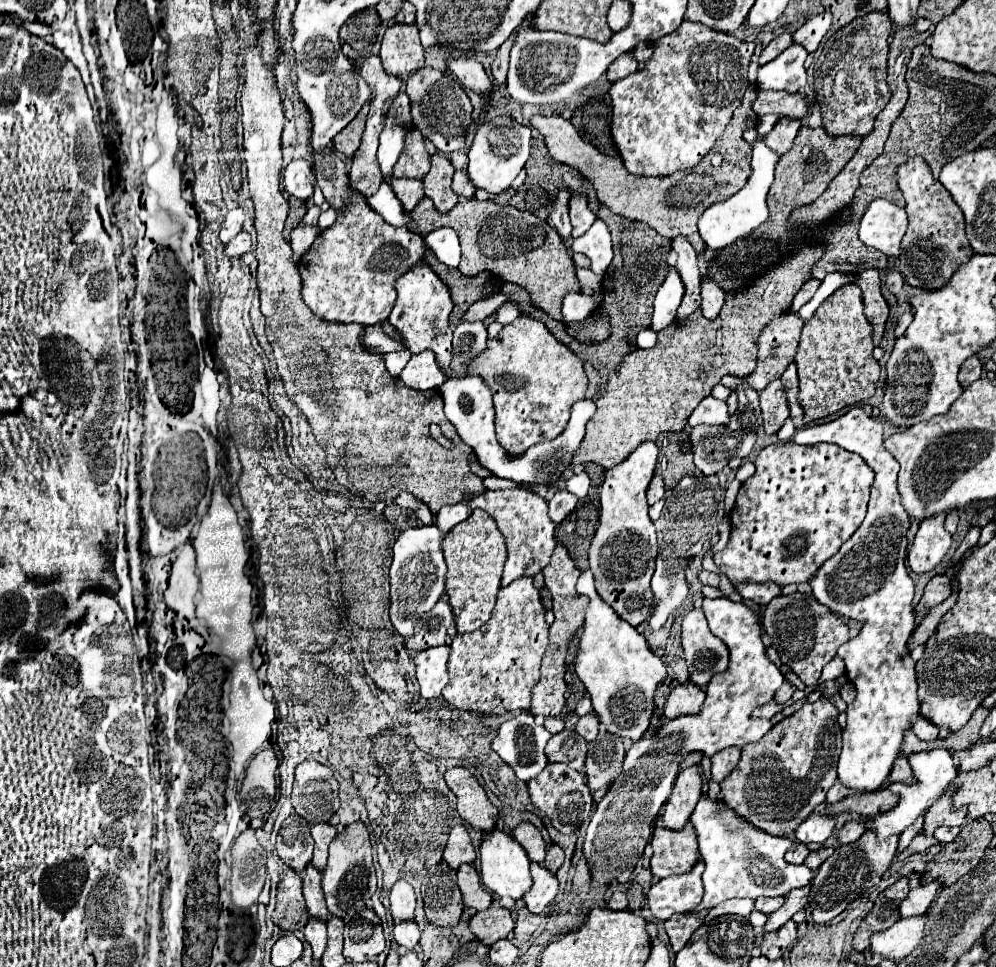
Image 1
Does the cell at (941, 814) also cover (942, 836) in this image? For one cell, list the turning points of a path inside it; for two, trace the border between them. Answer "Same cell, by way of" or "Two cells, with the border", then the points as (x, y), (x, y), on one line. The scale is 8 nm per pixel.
Two cells, with the border (934, 836), (936, 829), (939, 829), (940, 827), (962, 826)

